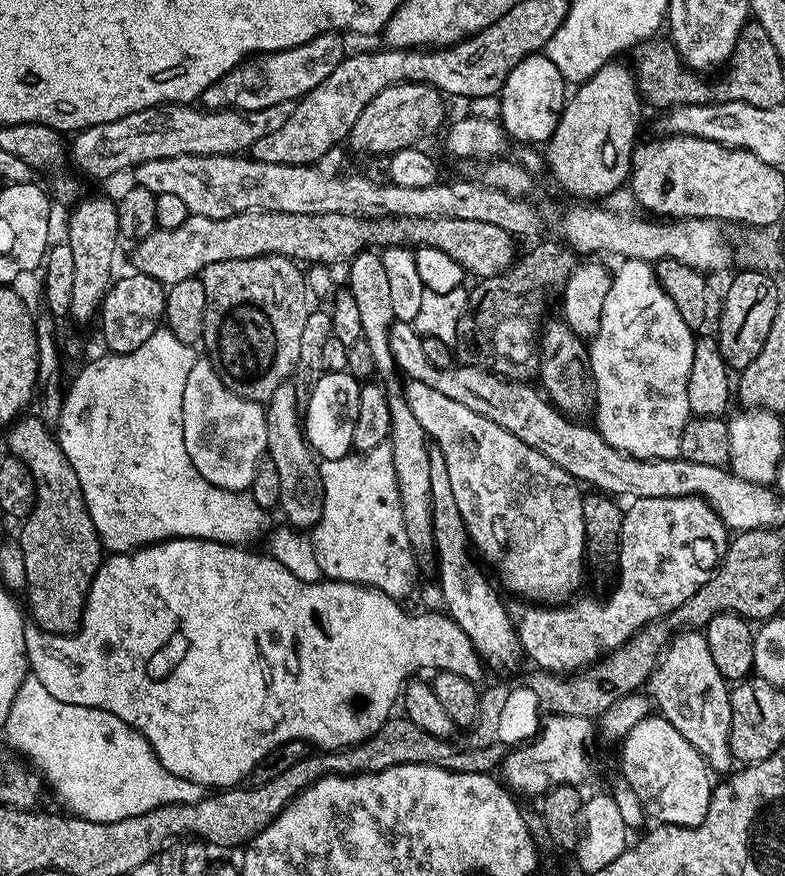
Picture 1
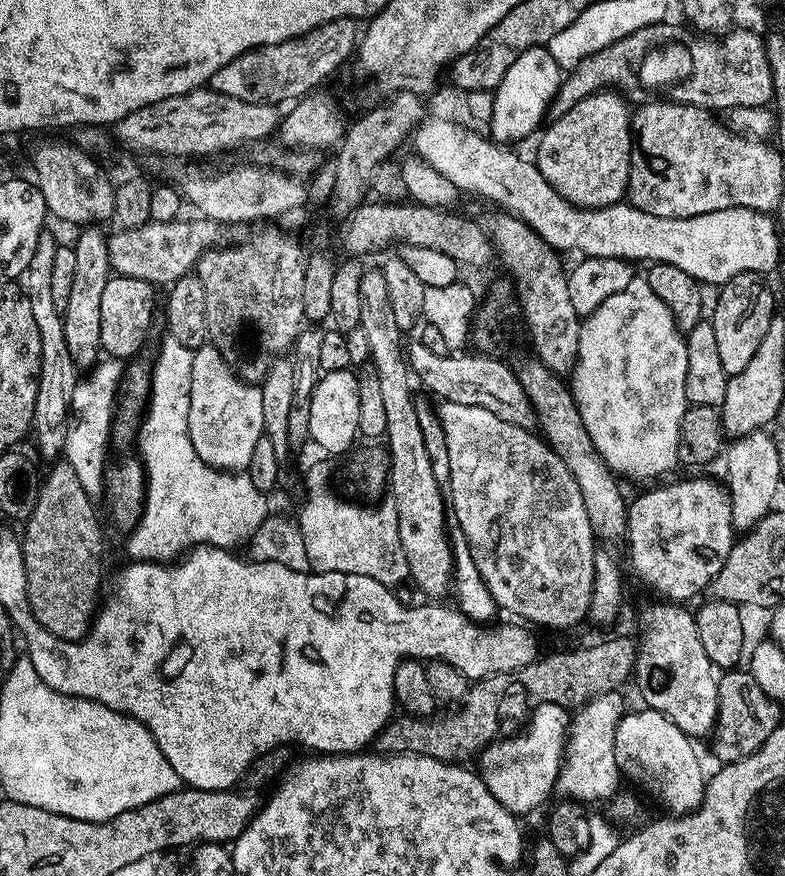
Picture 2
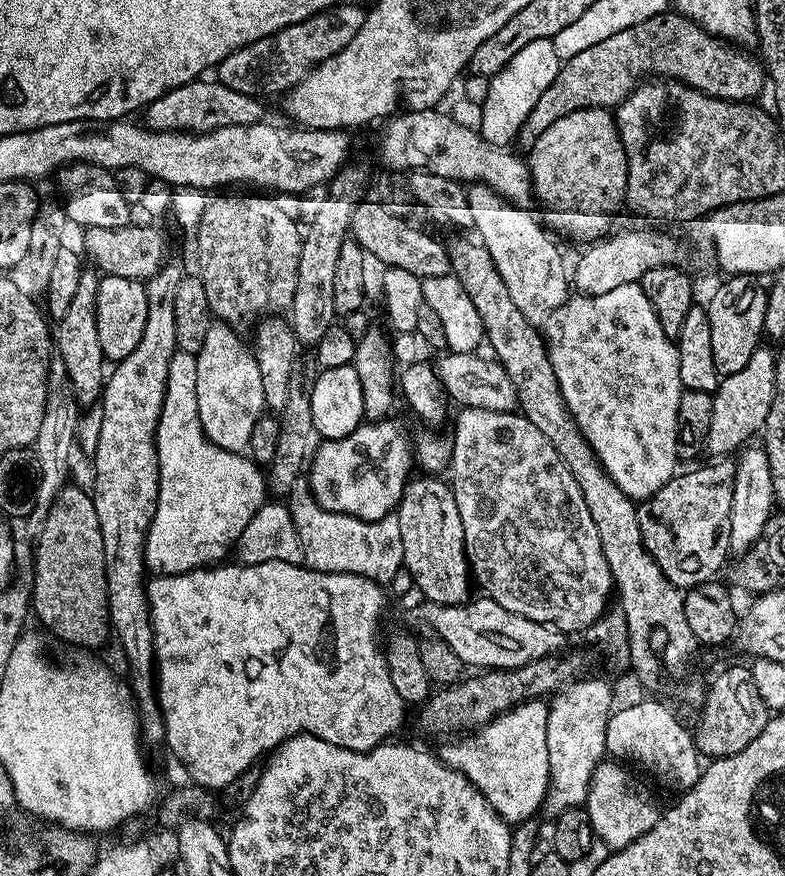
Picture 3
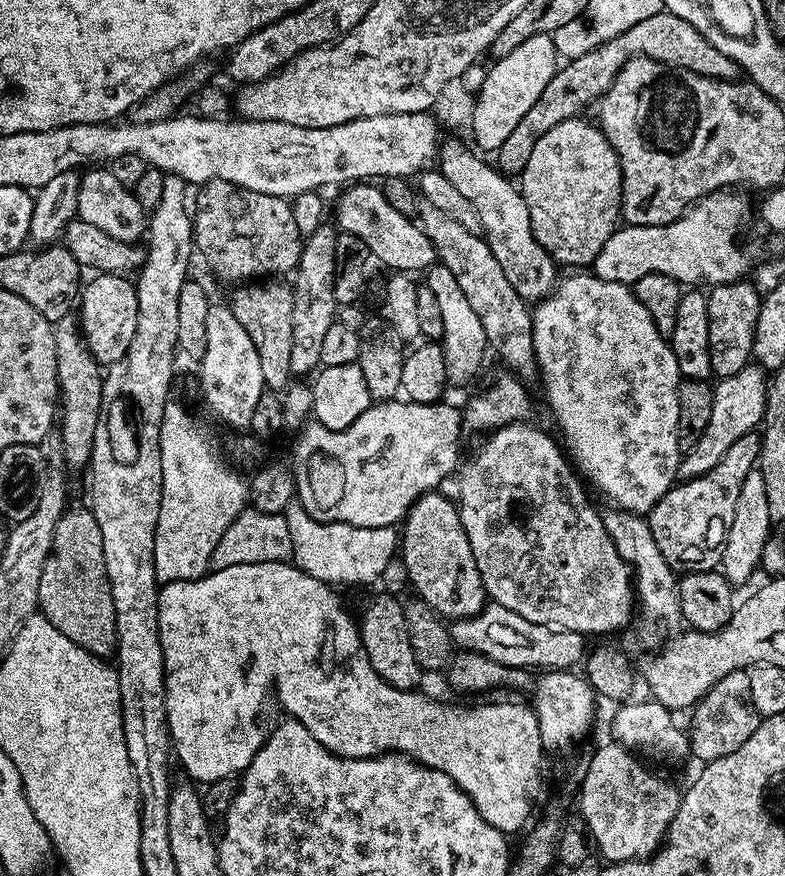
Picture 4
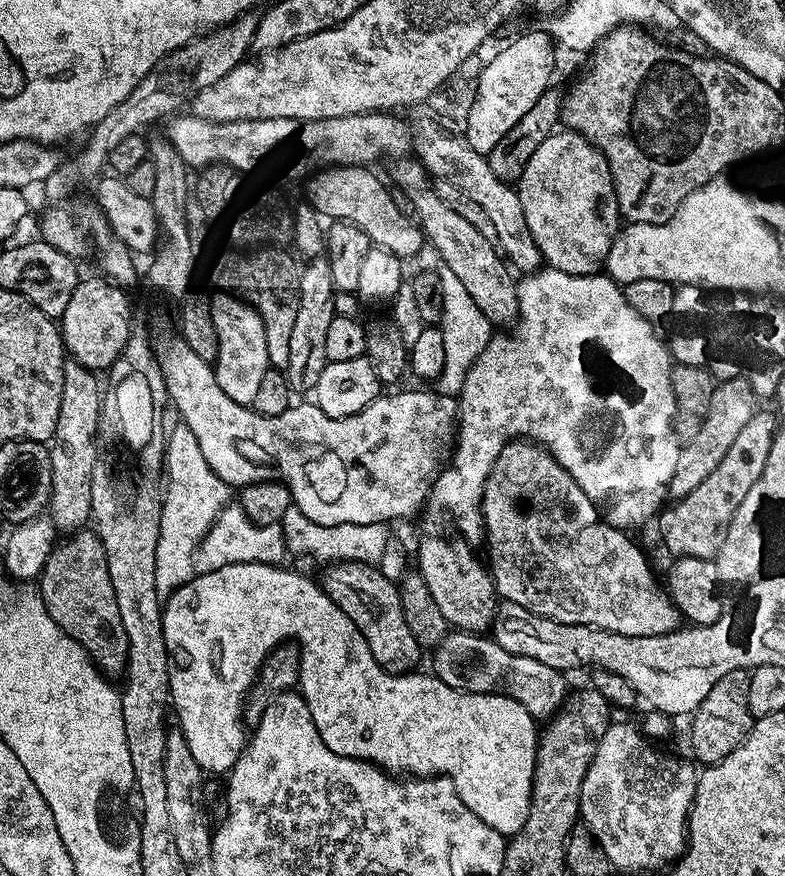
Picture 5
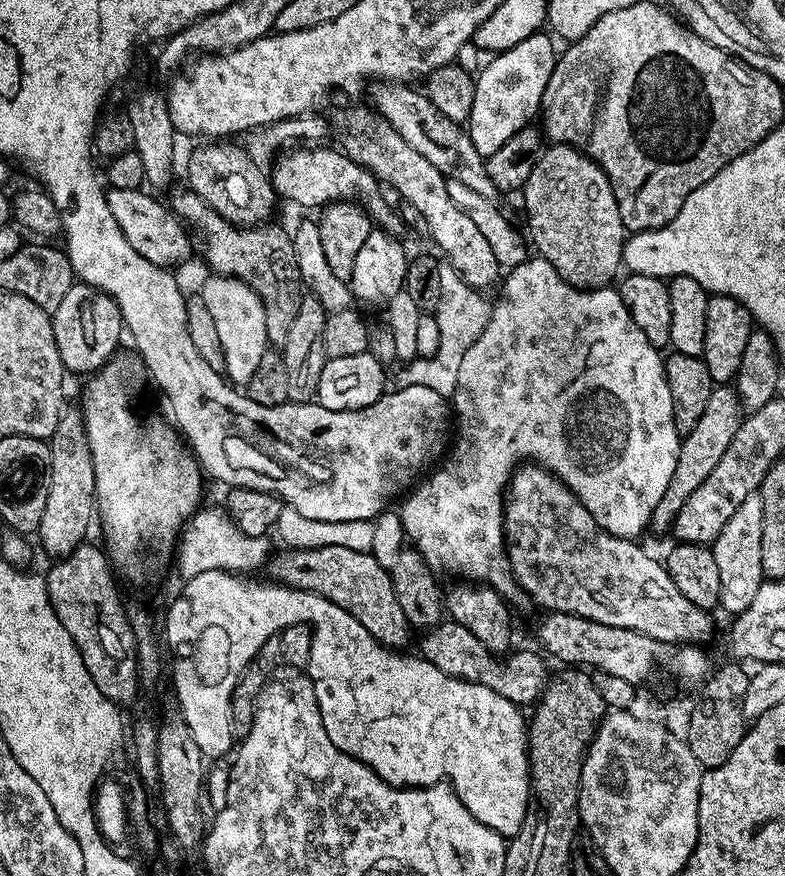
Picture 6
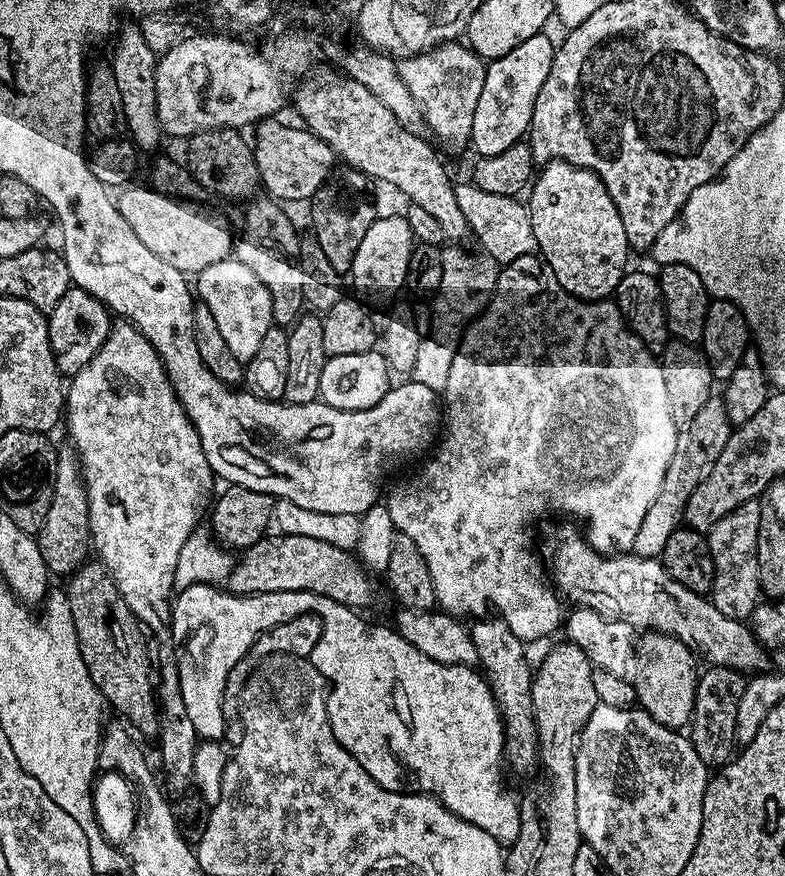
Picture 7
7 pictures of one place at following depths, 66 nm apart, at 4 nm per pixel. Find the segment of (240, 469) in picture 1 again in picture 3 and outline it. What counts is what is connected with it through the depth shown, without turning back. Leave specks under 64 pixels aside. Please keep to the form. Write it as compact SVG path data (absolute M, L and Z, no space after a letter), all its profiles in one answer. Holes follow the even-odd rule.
M212 322L195 358L198 366L198 418L205 438L227 452L243 453L250 442L250 433L254 431L254 422L258 422L258 418L265 415L266 409L262 394L262 374L258 374L255 351L249 345L247 348L240 341L240 336L241 333L230 325Z

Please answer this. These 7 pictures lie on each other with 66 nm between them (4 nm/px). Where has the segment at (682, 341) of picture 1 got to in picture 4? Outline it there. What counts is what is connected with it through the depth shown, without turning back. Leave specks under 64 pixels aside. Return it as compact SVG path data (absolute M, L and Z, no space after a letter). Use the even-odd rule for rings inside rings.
M584 274L568 275L572 276L566 277L565 280L563 277L556 287L531 309L536 367L539 379L541 381L544 379L544 396L548 399L548 408L552 411L552 416L556 419L561 434L564 435L564 440L562 439L563 447L566 449L571 463L578 469L579 475L589 485L592 483L609 500L607 502L609 505L622 508L625 512L647 514L672 487L677 479L682 459L680 443L676 441L678 390L682 379L678 370L678 362L674 358L671 343L665 336L658 334L658 326L654 326L654 318L650 318L650 314L646 314L646 306L642 306L642 302L638 302L638 298L632 293L629 285L606 282L598 279L595 274L588 274L588 276L580 276Z

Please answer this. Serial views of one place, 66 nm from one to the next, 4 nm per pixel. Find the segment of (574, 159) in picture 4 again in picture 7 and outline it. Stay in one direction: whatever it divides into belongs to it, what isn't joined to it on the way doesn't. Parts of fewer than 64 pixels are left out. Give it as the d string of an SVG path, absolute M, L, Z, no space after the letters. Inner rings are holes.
M552 160L535 173L527 196L526 207L530 214L530 226L534 226L536 246L539 255L544 255L548 263L547 271L552 279L578 300L591 302L609 299L615 293L618 282L622 282L624 273L629 271L630 249L626 226L622 226L622 214L618 214L618 206L614 206L614 198L610 198L598 174L565 160Z

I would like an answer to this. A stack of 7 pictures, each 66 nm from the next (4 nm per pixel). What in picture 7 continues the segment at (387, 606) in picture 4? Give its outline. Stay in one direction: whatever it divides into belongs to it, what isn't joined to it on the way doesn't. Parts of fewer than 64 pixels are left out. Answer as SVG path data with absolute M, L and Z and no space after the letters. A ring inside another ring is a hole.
M265 534L253 545L243 549L241 556L244 557L240 556L230 570L226 581L227 591L233 592L236 596L253 596L267 592L313 592L339 604L345 604L353 610L365 610L364 608L371 606L372 599L376 596L376 584L372 581L375 579L349 549L339 548L330 542L321 542L318 538L302 538L300 534L272 535Z

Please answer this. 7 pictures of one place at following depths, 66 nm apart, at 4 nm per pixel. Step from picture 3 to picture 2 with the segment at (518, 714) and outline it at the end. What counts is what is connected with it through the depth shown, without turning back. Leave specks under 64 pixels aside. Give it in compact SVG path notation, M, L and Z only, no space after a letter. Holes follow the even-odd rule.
M552 702L533 707L528 729L505 740L496 738L479 753L478 774L484 785L513 814L525 814L543 805L543 800L560 780L560 766L566 751L566 737L570 727L569 709Z

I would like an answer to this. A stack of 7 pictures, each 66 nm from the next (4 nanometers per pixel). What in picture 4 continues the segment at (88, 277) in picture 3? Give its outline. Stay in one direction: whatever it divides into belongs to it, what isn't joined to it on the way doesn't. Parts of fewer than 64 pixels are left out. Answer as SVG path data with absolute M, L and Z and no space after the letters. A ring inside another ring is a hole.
M75 315L66 318L58 318L54 321L54 354L58 354L58 386L60 387L59 403L62 411L58 416L59 427L64 427L64 463L69 469L87 469L92 457L94 446L94 430L98 430L98 418L102 406L102 386L104 385L105 369L94 358L90 346L84 341L84 330L81 321Z

